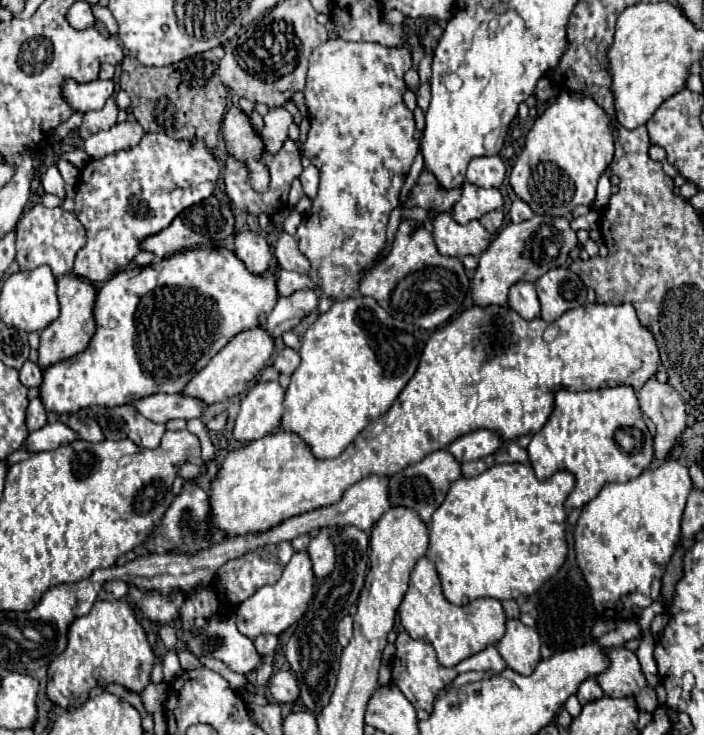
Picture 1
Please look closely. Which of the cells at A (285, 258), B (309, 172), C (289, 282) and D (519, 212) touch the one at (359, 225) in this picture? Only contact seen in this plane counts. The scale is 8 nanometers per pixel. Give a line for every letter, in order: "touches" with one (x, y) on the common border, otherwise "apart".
A: touches (302, 253)
B: touches (318, 181)
C: touches (312, 279)
D: apart

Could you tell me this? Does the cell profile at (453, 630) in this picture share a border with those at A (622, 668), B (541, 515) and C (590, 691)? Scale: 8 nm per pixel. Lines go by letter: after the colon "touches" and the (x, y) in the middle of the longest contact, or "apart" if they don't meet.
A: apart
B: touches (444, 594)
C: apart

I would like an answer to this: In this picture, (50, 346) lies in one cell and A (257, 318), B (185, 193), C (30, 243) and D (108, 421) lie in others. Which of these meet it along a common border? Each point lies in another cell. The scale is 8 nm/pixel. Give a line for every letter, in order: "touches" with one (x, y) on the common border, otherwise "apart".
A: touches (90, 339)
B: touches (84, 278)
C: touches (64, 274)
D: apart

